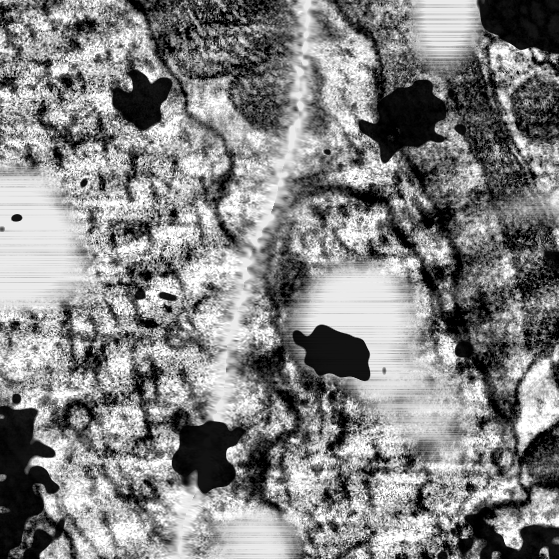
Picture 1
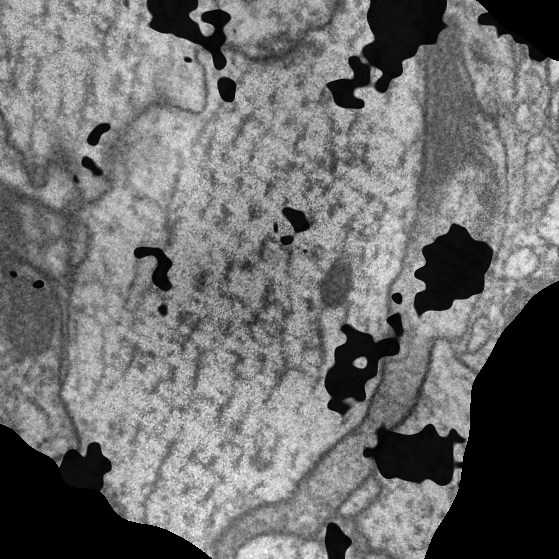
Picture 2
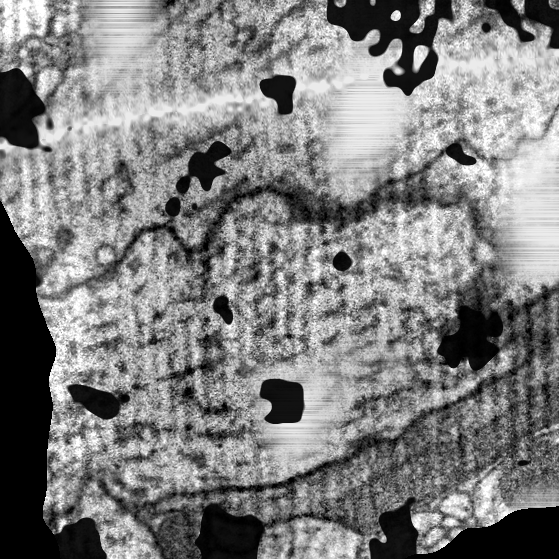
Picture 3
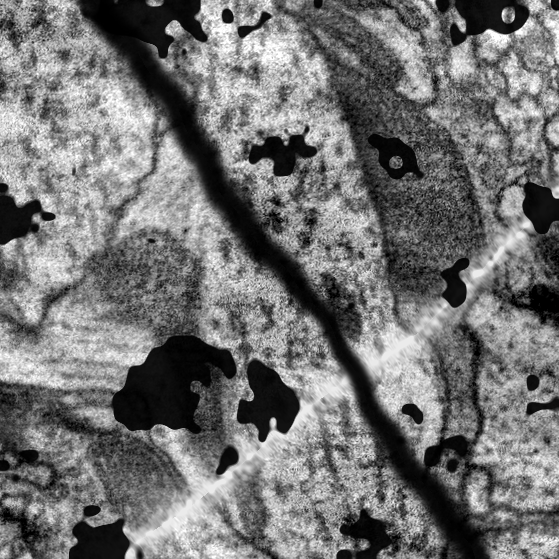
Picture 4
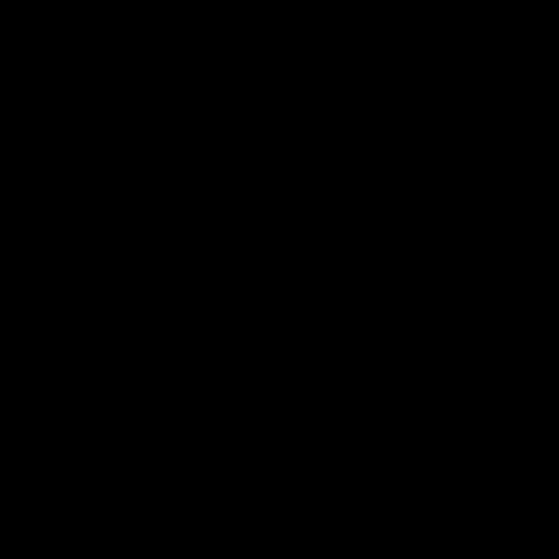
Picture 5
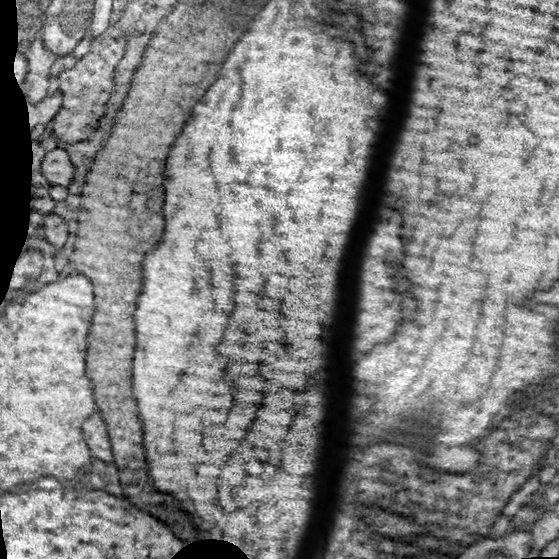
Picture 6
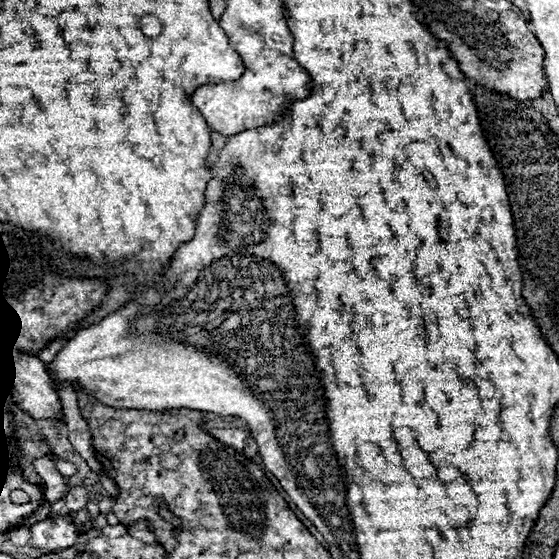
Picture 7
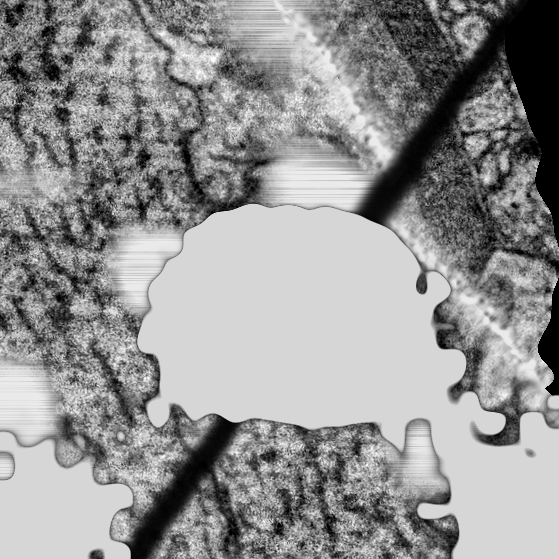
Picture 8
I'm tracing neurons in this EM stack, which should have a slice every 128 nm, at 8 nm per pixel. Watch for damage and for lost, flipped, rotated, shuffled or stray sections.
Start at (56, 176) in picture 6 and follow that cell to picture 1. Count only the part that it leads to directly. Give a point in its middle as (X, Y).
(557, 202)

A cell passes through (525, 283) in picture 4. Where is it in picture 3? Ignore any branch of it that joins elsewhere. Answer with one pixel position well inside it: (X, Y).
(422, 522)

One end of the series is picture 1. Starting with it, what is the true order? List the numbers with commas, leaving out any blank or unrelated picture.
1, 8, 3, 6, 2, 4, 7

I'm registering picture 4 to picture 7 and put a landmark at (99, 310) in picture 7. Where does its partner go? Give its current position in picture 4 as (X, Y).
(0, 282)

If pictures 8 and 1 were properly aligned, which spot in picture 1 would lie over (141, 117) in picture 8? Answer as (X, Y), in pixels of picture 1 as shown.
(165, 145)

